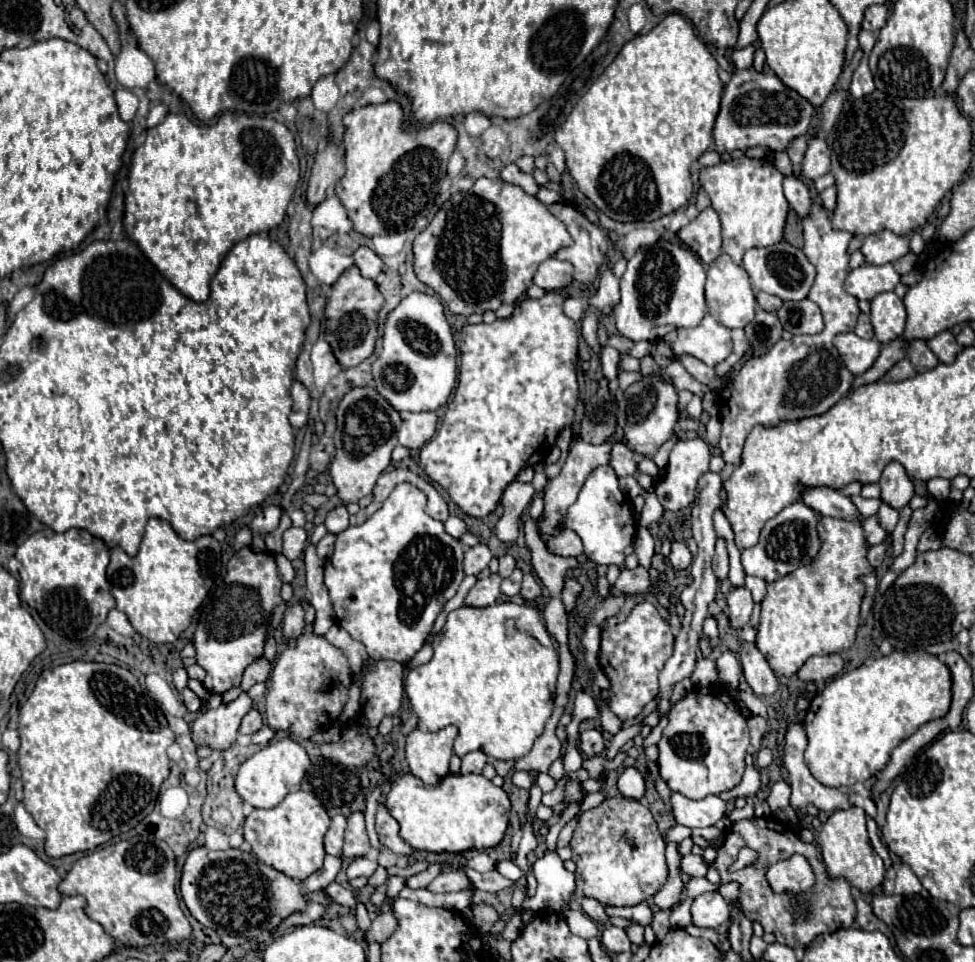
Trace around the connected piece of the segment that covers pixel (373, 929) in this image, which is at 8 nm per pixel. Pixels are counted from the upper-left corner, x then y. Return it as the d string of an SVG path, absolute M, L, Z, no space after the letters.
M378 913L378 917L372 921L370 929L364 931L364 941L370 945L370 943L380 943L390 939L394 929L398 929L398 919L394 917L394 913Z

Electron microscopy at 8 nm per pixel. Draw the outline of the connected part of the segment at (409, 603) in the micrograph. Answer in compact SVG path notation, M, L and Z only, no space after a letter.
M400 483L364 525L348 527L336 535L334 555L324 567L324 583L330 591L336 623L356 641L364 643L372 661L394 659L408 663L432 631L436 615L452 599L464 579L462 545L450 537L444 525L426 513L426 495L410 483Z

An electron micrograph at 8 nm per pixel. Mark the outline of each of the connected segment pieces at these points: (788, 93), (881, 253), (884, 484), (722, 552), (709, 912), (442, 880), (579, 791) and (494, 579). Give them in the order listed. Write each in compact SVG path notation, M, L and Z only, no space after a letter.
M754 69L734 71L730 83L724 89L720 113L714 125L714 143L718 153L730 153L734 149L746 151L748 147L766 147L770 151L784 151L788 143L808 131L814 115L812 103L786 87L774 73L756 73Z
M880 231L880 233L868 235L860 251L866 257L866 263L884 265L906 255L910 251L910 245L906 237L894 235L892 231Z
M900 463L886 465L880 477L880 489L882 489L882 501L898 511L906 507L914 497L914 485Z
M724 539L716 541L716 551L714 551L714 575L718 577L718 581L728 577L728 551L726 551L726 543Z
M702 893L692 903L692 923L696 927L718 929L730 917L730 903L720 893Z
M440 873L430 885L428 891L432 893L446 893L446 891L462 891L468 889L468 877L464 873Z
M570 779L570 781L566 783L566 787L564 787L564 801L566 801L568 805L572 805L572 803L584 801L584 797L586 797L586 793L584 793L584 789L582 789L582 781Z
M496 573L482 575L476 581L476 585L468 591L464 605L466 607L490 607L490 605L494 605L500 597L500 581L502 581L502 577Z

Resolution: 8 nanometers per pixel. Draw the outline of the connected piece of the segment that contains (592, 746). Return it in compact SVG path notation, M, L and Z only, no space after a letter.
M588 729L588 731L582 731L580 735L580 751L586 753L588 757L594 757L598 753L604 751L604 737L598 729Z

